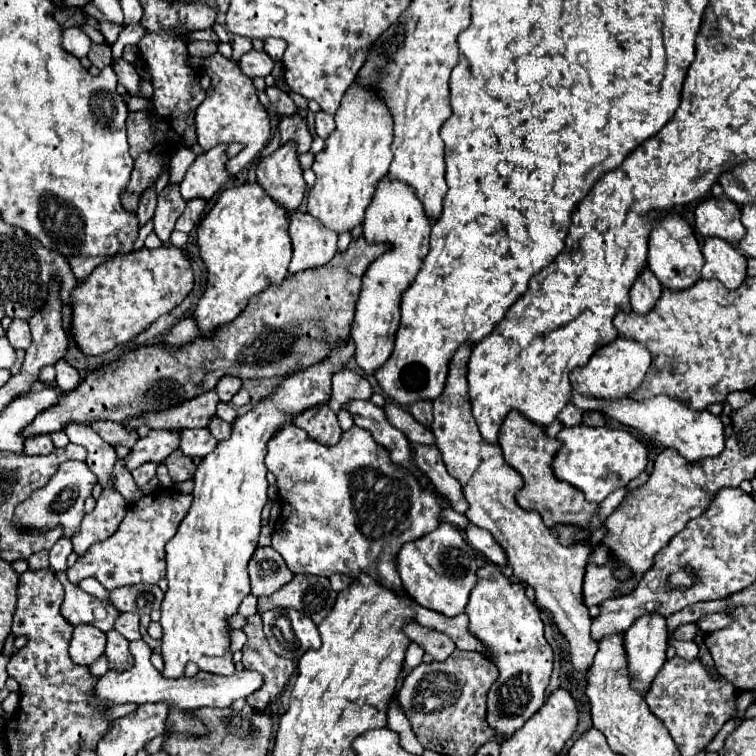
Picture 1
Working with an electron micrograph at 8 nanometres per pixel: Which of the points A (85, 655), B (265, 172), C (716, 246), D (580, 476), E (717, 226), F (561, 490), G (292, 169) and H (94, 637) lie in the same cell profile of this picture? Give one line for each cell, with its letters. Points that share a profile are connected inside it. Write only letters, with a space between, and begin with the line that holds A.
A H
B G
C
D
E
F

